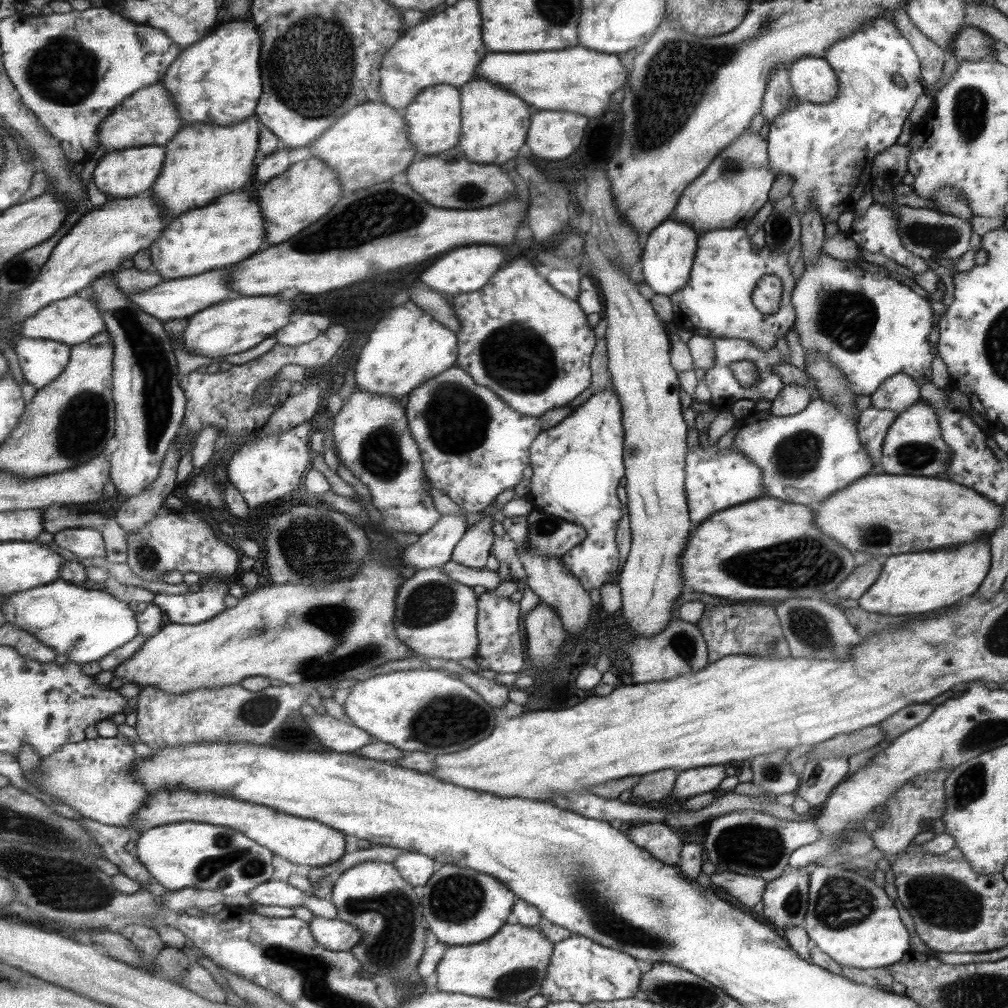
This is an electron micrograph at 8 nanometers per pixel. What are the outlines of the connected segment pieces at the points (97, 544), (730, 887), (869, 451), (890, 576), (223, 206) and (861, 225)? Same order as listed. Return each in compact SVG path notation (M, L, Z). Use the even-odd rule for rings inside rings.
M66 528L57 532L54 542L61 548L69 550L77 557L107 559L106 542L102 531L93 528Z
M728 870L714 871L710 875L710 884L714 888L721 888L739 904L751 908L762 899L765 882L756 876L741 876Z
M872 406L860 412L856 422L858 439L866 449L866 455L871 462L871 472L868 475L879 475L882 473L880 464L883 439L894 422L896 414L890 410L879 410Z
M976 540L975 544L965 544L963 548L947 548L941 554L937 552L915 552L903 556L889 556L883 562L883 572L879 572L877 580L871 584L869 590L858 598L858 606L867 612L881 612L881 614L921 614L935 608L955 605L963 596L972 596L981 586L983 579L990 570L990 544L988 540Z
M227 194L227 196L215 197L213 204L207 204L205 208L195 208L191 212L183 212L170 222L171 228L167 228L163 237L150 248L154 271L165 279L178 279L181 277L195 276L201 273L223 268L229 264L237 264L259 250L259 246L265 240L263 230L263 218L259 214L259 204L249 194Z
M873 203L865 214L853 220L844 234L858 246L859 250L881 254L913 274L921 274L929 270L921 257L907 252L902 247L897 224L899 223L895 213Z

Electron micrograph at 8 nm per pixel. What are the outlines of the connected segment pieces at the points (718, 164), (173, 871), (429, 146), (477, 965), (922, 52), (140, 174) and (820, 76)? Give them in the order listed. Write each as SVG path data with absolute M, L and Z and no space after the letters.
M746 129L678 196L678 203L669 218L675 219L677 224L687 225L698 235L721 228L744 229L769 199L770 186L774 182L766 150L766 139L762 140L758 132Z
M179 822L150 828L144 831L135 843L139 862L142 862L152 876L167 890L178 891L182 888L217 890L223 894L223 904L229 909L249 906L251 902L246 897L246 892L258 884L271 880L271 876L275 876L275 853L269 850L260 844L255 844L254 840L235 829L212 824L195 824L195 822L191 824Z
M438 84L425 87L403 109L408 139L416 150L416 159L452 149L461 138L461 92L458 87Z
M504 924L495 935L477 944L447 945L435 969L437 991L509 1004L526 1002L541 992L543 977L551 962L551 951L553 944L541 935L537 925Z
M903 8L891 12L896 28L913 46L918 55L918 63L921 65L921 75L927 90L937 82L942 71L943 61L946 59L946 53L943 52L934 42L931 42L926 36L923 36L913 24Z
M157 144L107 152L93 172L93 180L99 190L114 198L137 197L141 192L154 188L166 163L166 147Z
M804 56L787 67L791 88L800 102L827 104L838 94L838 79L824 59Z

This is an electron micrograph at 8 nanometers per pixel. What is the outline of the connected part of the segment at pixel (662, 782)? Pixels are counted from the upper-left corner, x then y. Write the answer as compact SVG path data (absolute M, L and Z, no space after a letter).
M675 770L647 774L631 789L631 796L643 798L644 805L656 804L663 796L670 794L675 776Z

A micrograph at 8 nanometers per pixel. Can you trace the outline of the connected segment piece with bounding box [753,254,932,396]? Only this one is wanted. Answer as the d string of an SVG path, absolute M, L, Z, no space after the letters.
M825 254L819 255L819 259L811 261L809 265L805 265L803 268L803 273L799 279L795 280L794 290L789 294L782 293L782 283L779 281L779 278L772 275L764 275L754 286L753 303L756 309L770 315L779 310L778 306L782 297L789 298L793 305L795 315L794 324L792 325L793 328L791 328L791 330L793 329L798 334L799 343L805 351L805 361L812 361L813 355L821 355L826 359L830 358L830 361L846 376L848 387L855 394L859 394L859 396L870 396L870 394L873 394L873 392L878 390L878 387L881 386L887 378L890 378L890 376L898 374L899 372L910 376L919 387L931 380L931 354L929 354L929 342L927 342L927 336L929 336L929 332L931 332L932 310L929 308L929 304L927 304L921 296L917 296L915 292L911 292L909 287L901 286L901 283L892 277L885 276L885 274L870 274L863 272L855 265L855 263L853 263L853 261L835 260L835 258L831 258Z

